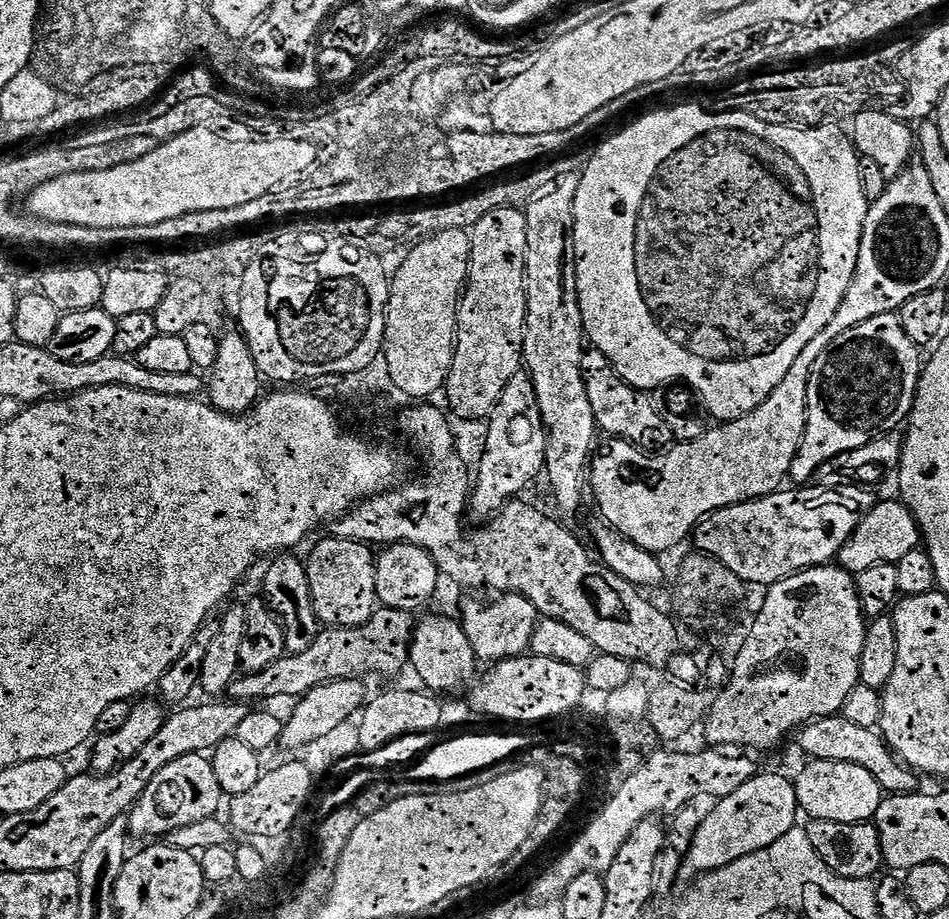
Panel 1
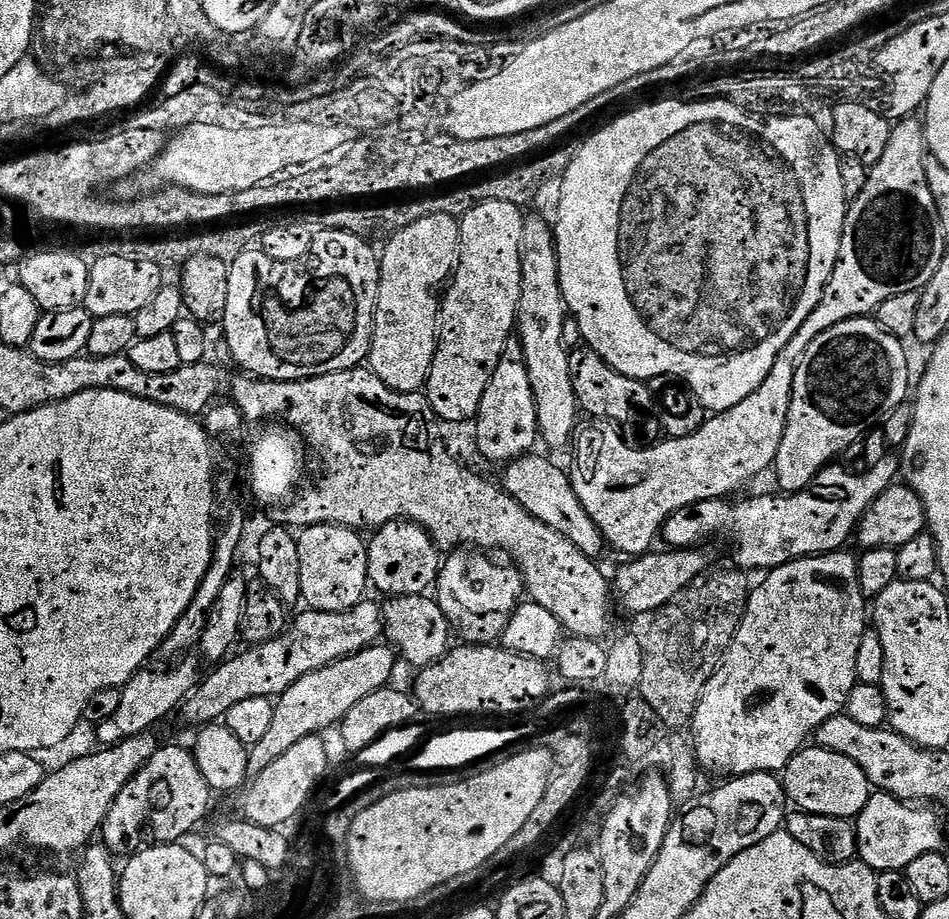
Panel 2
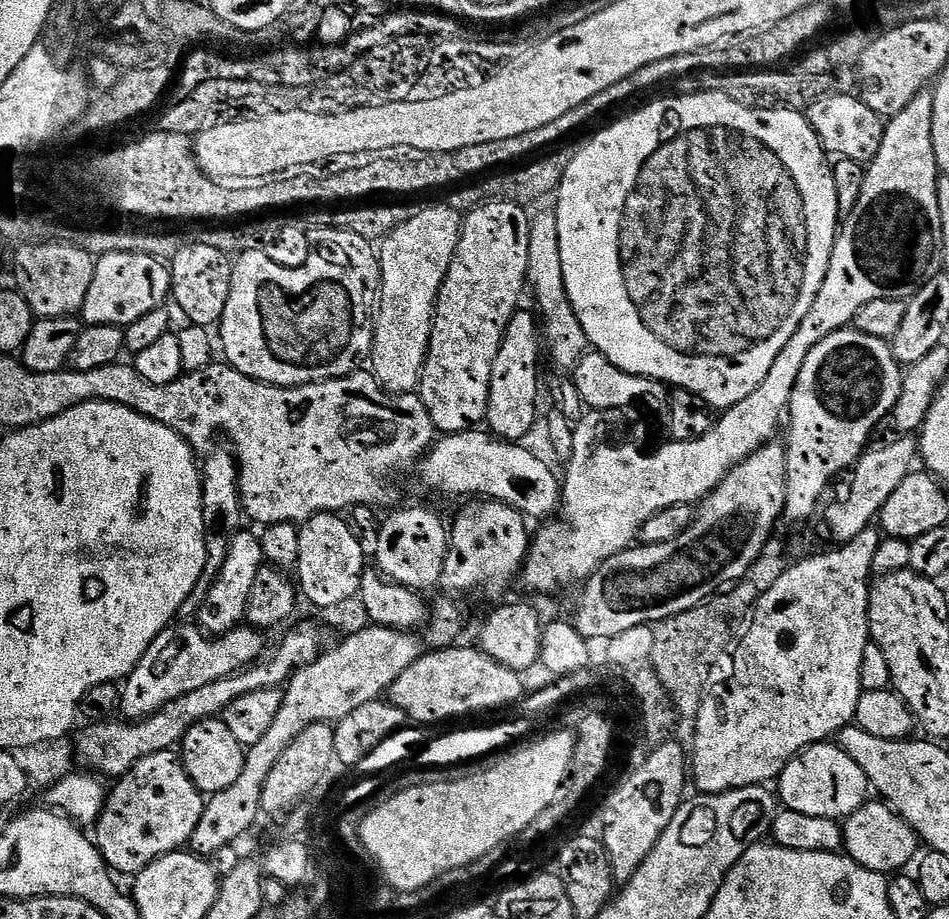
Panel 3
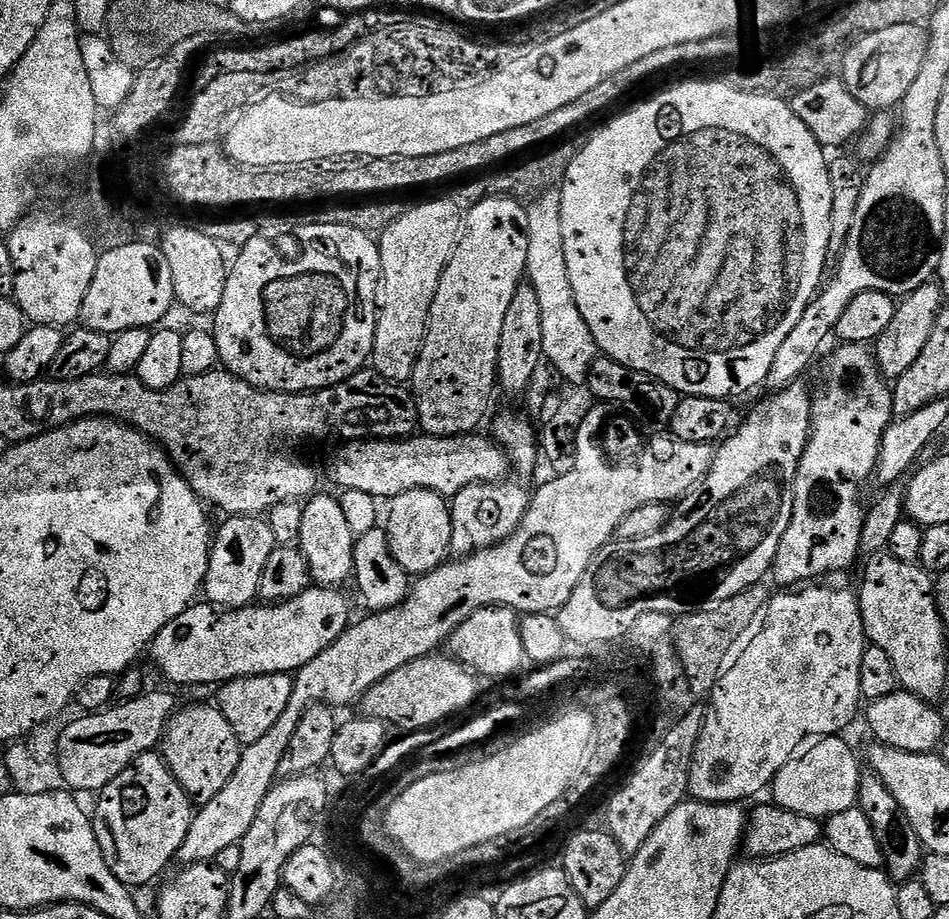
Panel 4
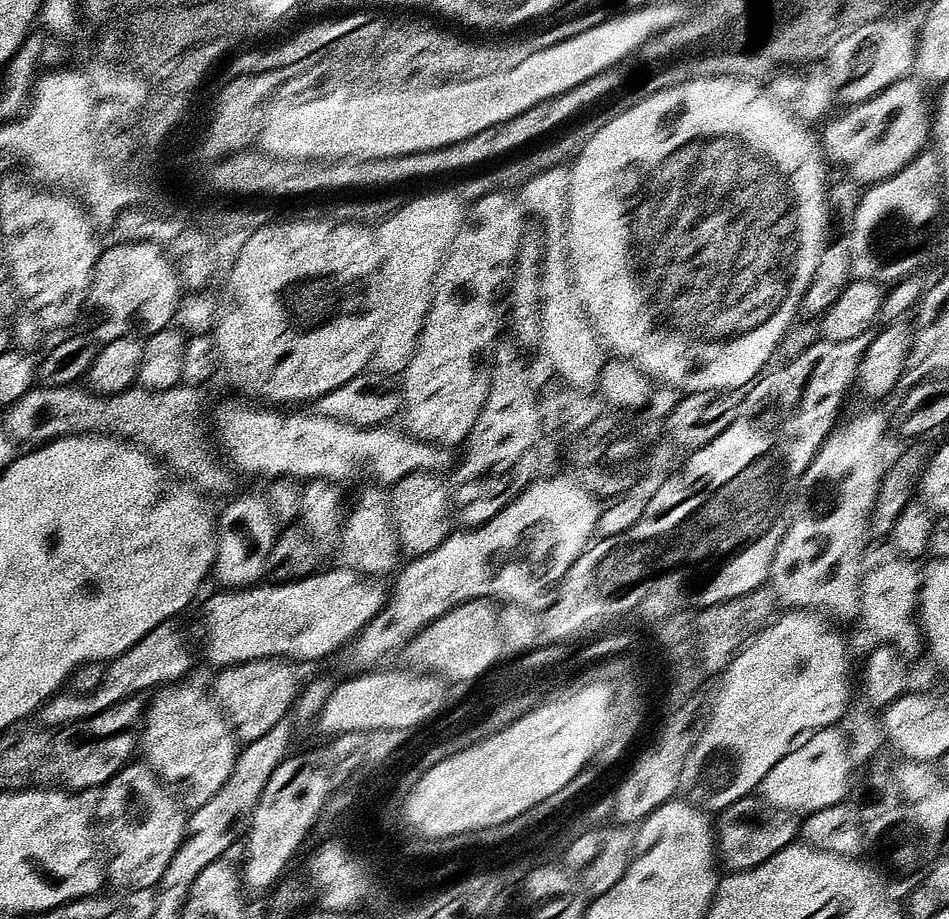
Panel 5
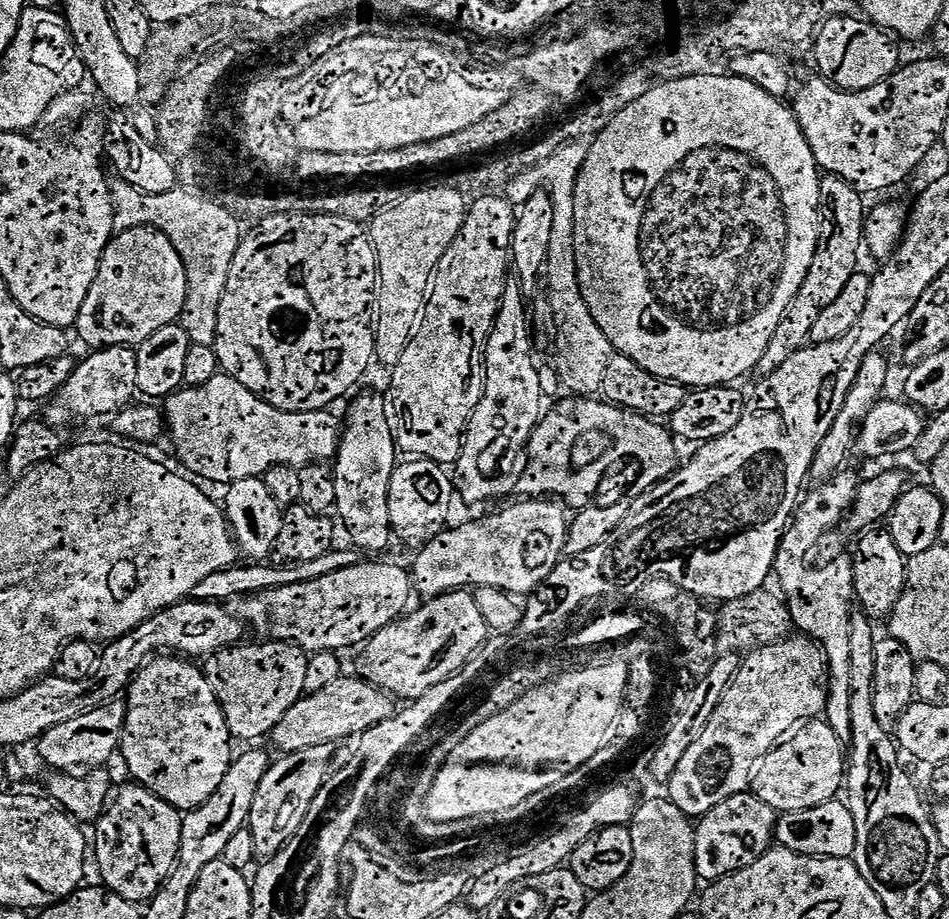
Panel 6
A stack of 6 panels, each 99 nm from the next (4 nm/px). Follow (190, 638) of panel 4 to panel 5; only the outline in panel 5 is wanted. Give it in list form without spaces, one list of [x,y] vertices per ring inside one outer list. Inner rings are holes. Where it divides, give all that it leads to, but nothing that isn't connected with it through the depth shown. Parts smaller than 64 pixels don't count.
[[[355,567],[336,568],[333,572],[321,571],[314,576],[308,576],[304,580],[297,580],[294,584],[265,583],[263,586],[253,586],[243,590],[220,590],[217,596],[212,596],[204,604],[204,620],[212,624],[208,628],[208,660],[213,664],[213,669],[230,668],[233,664],[245,664],[255,660],[287,660],[289,662],[301,662],[300,660],[324,660],[327,656],[335,654],[339,648],[347,649],[360,635],[360,631],[376,617],[386,603],[386,592],[379,588],[375,579],[369,578],[357,572]]]

